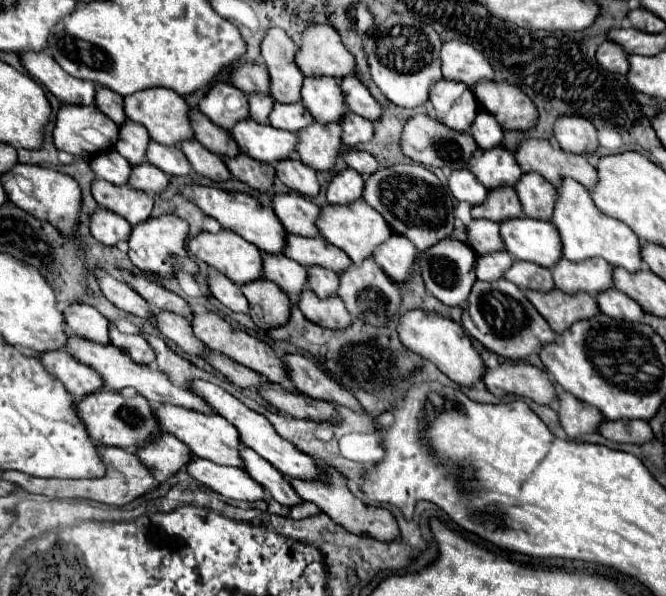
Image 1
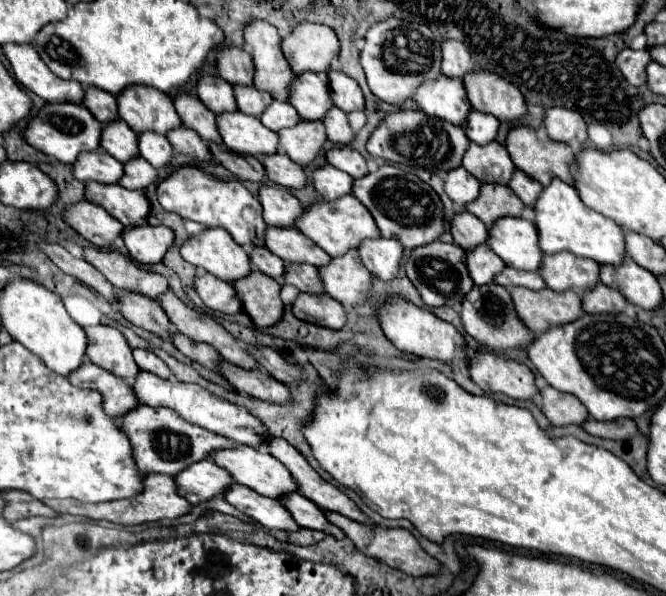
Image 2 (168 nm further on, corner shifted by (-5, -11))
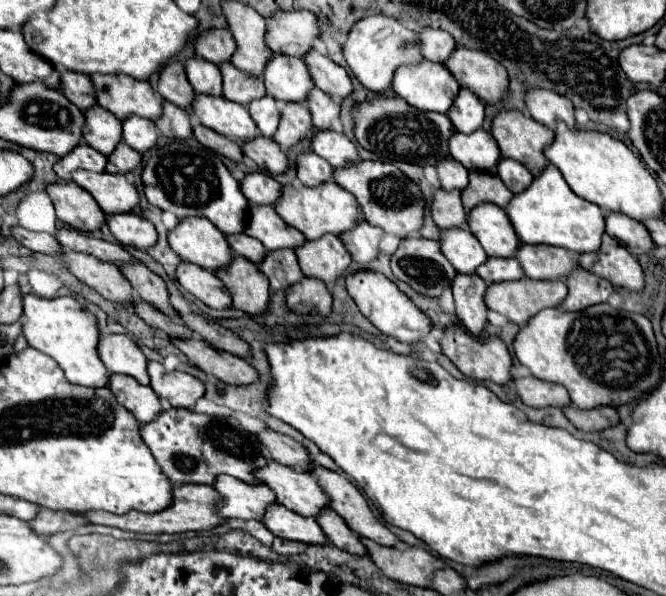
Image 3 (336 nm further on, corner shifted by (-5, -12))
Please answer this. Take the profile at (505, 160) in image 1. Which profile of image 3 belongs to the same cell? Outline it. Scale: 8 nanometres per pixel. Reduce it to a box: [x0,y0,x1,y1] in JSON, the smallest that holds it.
[450,130,502,172]

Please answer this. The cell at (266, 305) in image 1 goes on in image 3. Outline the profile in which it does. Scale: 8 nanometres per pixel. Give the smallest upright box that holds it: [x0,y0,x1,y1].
[216,256,270,316]

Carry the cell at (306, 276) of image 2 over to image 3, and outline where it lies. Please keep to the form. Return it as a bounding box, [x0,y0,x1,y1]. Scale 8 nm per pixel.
[258,250,304,292]

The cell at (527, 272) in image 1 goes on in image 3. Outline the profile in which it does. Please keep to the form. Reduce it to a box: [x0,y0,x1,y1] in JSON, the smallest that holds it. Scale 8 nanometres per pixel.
[476,258,524,284]

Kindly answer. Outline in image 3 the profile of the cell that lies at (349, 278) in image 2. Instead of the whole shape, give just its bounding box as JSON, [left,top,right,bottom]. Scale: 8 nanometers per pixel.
[296,236,352,284]

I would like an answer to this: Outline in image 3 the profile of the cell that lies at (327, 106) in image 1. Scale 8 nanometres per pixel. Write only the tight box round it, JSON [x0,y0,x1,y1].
[264,54,314,104]

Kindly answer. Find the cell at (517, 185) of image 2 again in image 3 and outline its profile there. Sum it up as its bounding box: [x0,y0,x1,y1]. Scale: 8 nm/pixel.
[496,158,532,194]

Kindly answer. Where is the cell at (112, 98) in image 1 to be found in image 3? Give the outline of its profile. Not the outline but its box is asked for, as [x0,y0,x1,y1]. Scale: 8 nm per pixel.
[62,72,96,110]

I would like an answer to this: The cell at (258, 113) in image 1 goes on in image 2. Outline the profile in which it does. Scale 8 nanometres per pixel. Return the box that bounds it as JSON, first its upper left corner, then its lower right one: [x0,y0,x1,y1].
[234,85,272,117]

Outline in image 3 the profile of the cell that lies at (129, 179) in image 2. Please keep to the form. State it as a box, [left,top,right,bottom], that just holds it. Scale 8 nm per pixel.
[106,144,142,174]

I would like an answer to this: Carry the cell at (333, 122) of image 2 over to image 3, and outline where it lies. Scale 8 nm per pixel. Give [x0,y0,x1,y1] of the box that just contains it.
[308,88,340,130]

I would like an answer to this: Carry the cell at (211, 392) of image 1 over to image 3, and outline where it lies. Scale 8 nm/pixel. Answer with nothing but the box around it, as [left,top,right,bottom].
[310,466,402,546]

